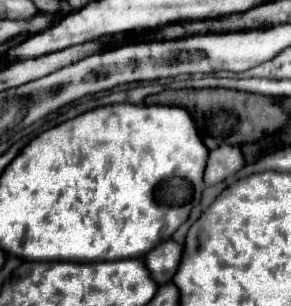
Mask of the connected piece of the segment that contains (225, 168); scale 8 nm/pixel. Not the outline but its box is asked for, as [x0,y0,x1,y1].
[204,144,246,186]

